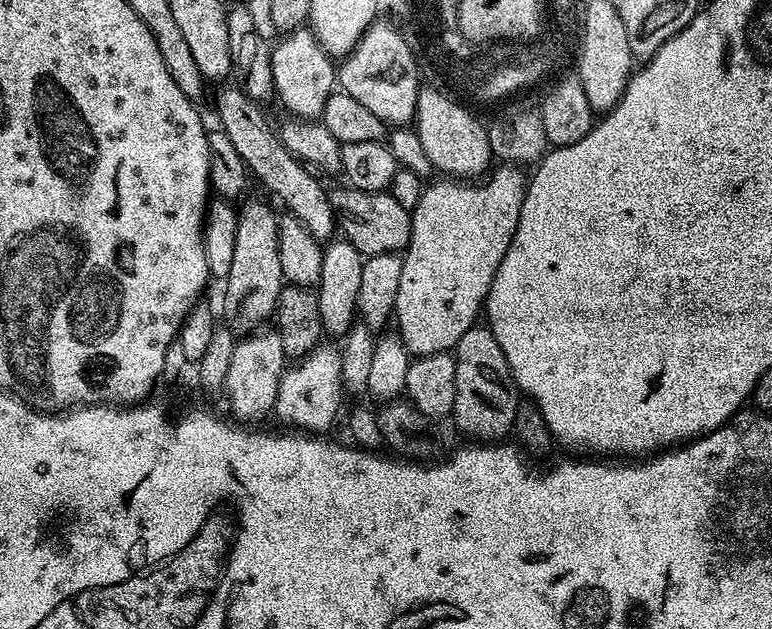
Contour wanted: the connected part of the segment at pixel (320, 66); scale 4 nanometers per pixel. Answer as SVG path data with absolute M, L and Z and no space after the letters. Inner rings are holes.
M301 26L277 39L271 51L275 95L292 111L289 113L306 120L323 117L326 98L338 84L338 68L333 57L316 41L316 35Z

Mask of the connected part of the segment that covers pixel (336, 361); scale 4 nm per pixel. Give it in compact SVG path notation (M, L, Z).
M327 342L316 345L312 351L299 357L293 366L285 367L284 376L278 386L278 398L274 416L281 420L281 425L291 426L296 430L303 430L309 434L327 433L327 428L336 420L340 412L340 396L342 387L341 349Z

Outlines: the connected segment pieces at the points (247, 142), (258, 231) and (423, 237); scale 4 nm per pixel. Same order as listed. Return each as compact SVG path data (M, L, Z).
M240 86L224 88L216 96L216 116L220 119L219 127L224 130L227 138L234 142L234 147L244 159L248 172L255 179L257 176L288 207L287 211L305 224L306 230L314 239L327 241L333 235L334 213L328 201L326 188L311 176L313 173L301 161L286 150L274 128L264 121L262 109L264 108L248 97Z
M247 197L237 209L238 229L234 240L233 261L230 264L230 272L223 281L222 308L225 316L230 318L229 327L238 334L251 333L263 325L260 324L263 320L269 321L273 317L285 281L279 256L278 216L266 203L256 198L249 198Z
M507 162L501 163L496 167L493 167L487 175L477 179L475 182L469 182L464 178L433 179L431 183L423 189L421 197L418 198L416 208L411 209L412 229L410 230L406 251L402 256L402 278L398 282L398 298L396 299L394 324L400 327L397 328L398 335L404 339L404 344L413 357L429 356L435 352L452 352L456 344L462 338L462 334L466 334L466 330L470 330L477 323L476 315L478 315L479 312L481 315L482 309L485 307L488 299L488 291L494 282L494 274L498 270L498 266L502 262L502 258L506 254L506 250L510 246L510 242L516 233L518 218L522 210L522 202L524 201L524 189L526 187L526 172L523 167Z

